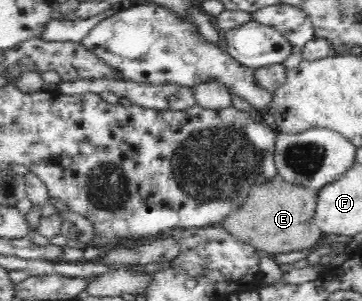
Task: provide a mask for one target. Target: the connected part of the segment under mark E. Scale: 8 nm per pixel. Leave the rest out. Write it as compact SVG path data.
M276 174L266 181L266 185L252 187L248 199L218 224L238 241L270 254L302 251L311 248L323 236L319 227L310 225L315 215L318 194L318 191L308 187L292 185Z

